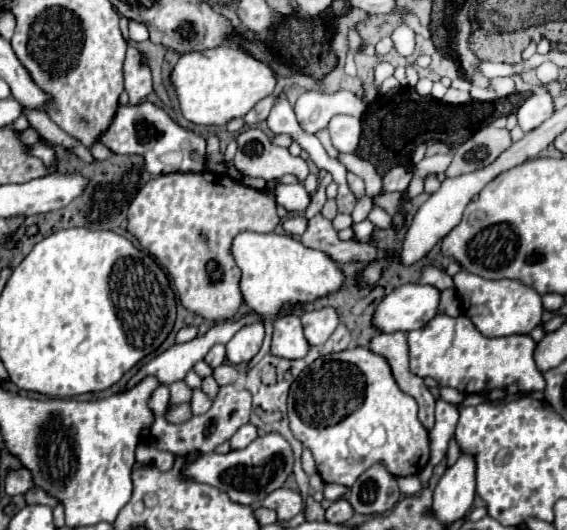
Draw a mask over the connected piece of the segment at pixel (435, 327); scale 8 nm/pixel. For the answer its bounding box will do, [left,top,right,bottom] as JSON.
[407,314,545,394]

